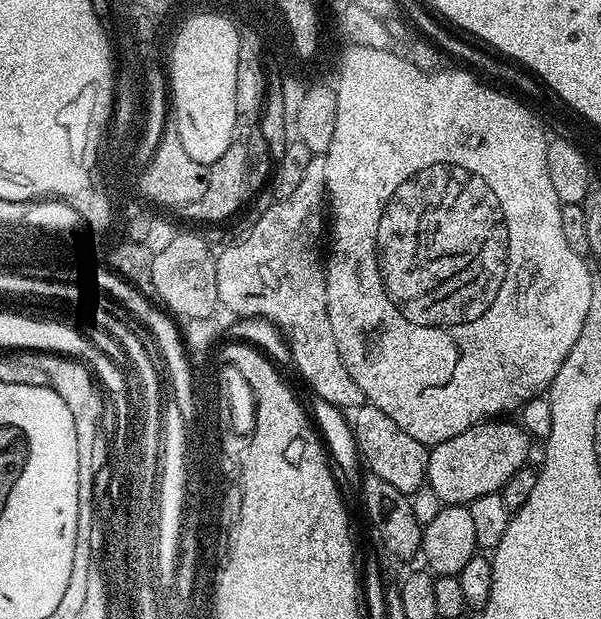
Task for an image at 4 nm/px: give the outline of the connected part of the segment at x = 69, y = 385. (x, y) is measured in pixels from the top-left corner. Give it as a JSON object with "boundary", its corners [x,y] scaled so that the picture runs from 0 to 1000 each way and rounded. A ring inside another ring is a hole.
{"boundary":[[[42,567],[40,572],[50,588],[70,598],[78,614],[78,625],[105,638],[105,646],[116,659],[118,672],[123,674],[123,691],[125,700],[130,701],[130,711],[153,711],[153,717],[130,717],[130,782],[133,784],[135,819],[151,821],[153,775],[158,774],[160,761],[166,761],[170,733],[180,721],[173,706],[176,696],[176,687],[173,687],[175,635],[163,625],[153,601],[131,580],[93,570],[68,574],[57,567]]]}

